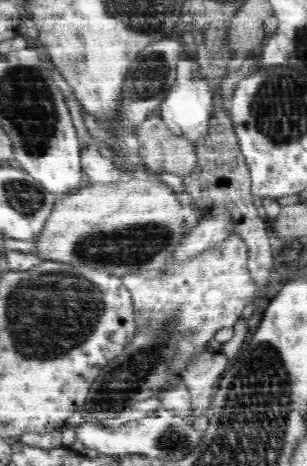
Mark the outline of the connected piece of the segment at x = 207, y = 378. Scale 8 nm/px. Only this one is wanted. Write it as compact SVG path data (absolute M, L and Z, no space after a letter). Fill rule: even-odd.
M202 351L189 366L177 376L177 380L182 381L183 384L189 387L189 391L191 391L191 407L193 411L189 412L189 418L191 418L191 415L195 415L195 417L203 415L207 409L211 408L211 397L213 397L215 383L217 383L217 379L221 379L225 373L228 360L229 359L225 359L225 356L220 352Z

